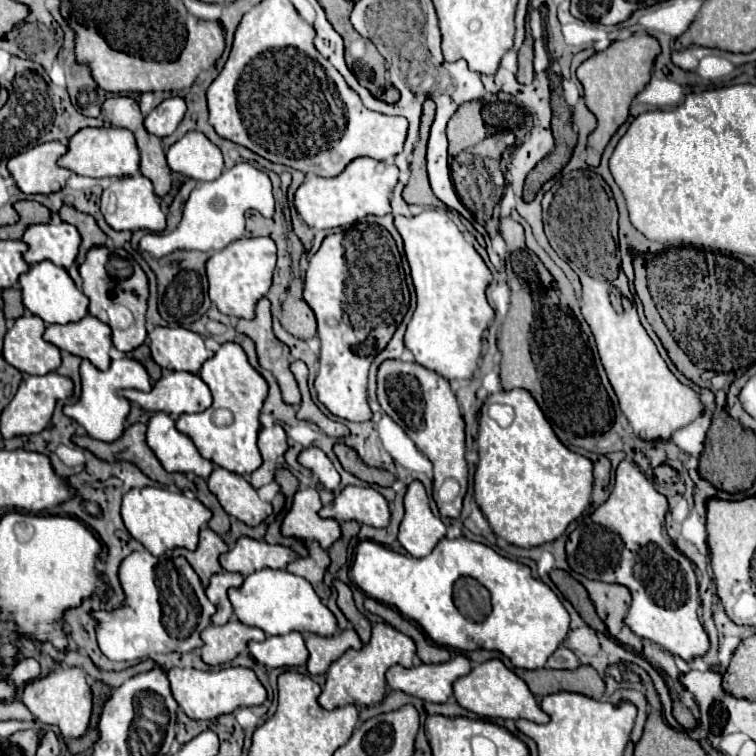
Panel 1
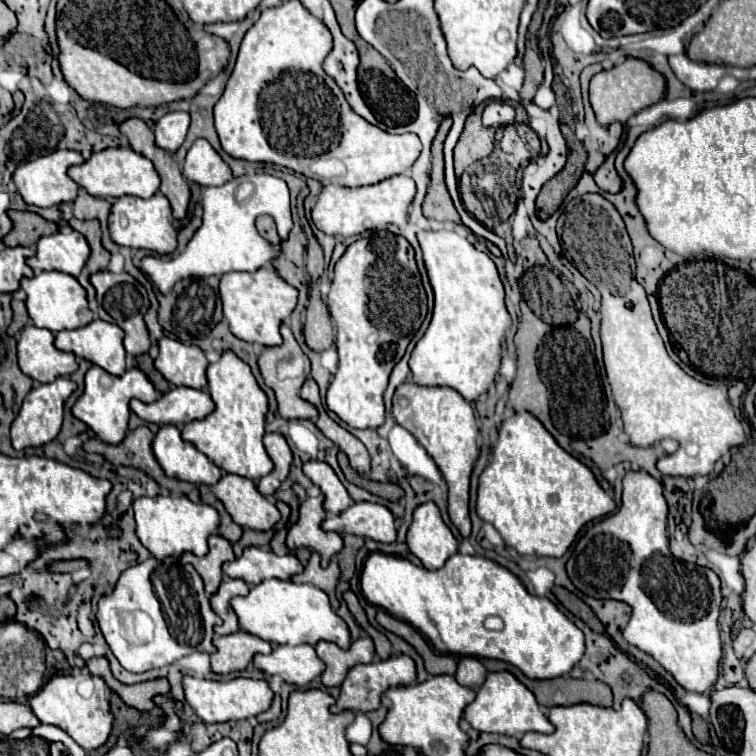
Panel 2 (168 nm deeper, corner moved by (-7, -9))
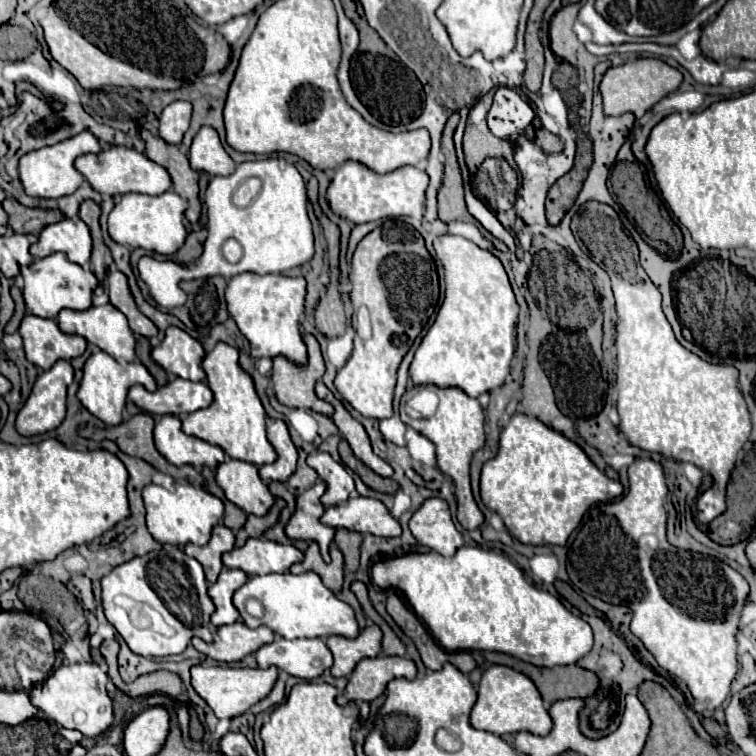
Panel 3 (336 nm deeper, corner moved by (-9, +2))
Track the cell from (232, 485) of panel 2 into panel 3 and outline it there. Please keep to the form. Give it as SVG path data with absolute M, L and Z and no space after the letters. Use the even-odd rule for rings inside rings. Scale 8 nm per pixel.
M228 458L218 466L216 482L224 490L226 498L246 514L264 516L274 504L274 496L260 480L258 468L250 462Z

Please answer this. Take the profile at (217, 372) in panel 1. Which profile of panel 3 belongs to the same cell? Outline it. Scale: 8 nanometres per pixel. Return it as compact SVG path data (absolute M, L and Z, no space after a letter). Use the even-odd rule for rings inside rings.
M218 342L216 348L204 356L202 368L206 372L208 386L214 392L214 402L204 410L188 414L182 420L182 430L190 436L198 436L200 440L220 446L230 458L256 466L274 462L276 452L266 438L266 412L254 390L252 376L238 366L238 350L224 342Z

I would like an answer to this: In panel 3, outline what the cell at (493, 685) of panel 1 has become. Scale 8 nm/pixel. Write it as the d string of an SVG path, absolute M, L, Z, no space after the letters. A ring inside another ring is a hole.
M488 666L478 684L478 700L470 712L470 724L476 730L492 732L492 734L516 734L530 732L538 736L546 736L552 728L552 720L542 704L542 696L534 682L528 676L508 668L508 666Z

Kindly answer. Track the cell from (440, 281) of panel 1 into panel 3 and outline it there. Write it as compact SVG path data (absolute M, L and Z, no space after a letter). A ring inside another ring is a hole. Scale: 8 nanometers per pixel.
M452 234L436 238L434 248L446 270L446 300L438 310L434 326L426 332L414 354L414 360L410 364L410 378L414 386L434 384L438 388L460 388L468 396L478 398L482 392L490 392L502 386L510 374L510 362L516 344L518 302L514 298L506 270L494 254L478 248L474 242L462 236Z

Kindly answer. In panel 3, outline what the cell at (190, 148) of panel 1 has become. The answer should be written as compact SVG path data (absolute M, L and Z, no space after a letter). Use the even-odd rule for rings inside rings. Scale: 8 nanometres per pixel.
M202 126L190 148L190 166L208 174L228 176L236 170L234 160L224 150L218 132L210 126Z

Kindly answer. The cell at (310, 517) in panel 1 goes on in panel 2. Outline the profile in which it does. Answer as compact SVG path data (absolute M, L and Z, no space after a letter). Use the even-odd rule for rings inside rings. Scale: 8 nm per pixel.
M318 495L318 497L308 497L300 505L300 519L290 527L286 545L290 549L308 547L312 551L318 551L324 563L328 563L330 557L334 557L344 543L340 533L322 529L322 521L326 517L322 503L324 503L324 497Z

